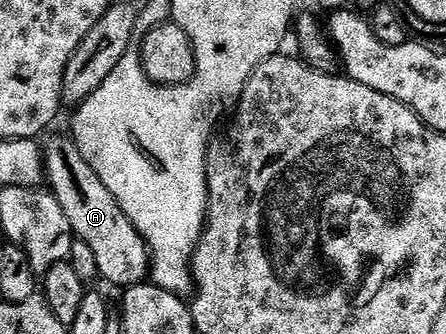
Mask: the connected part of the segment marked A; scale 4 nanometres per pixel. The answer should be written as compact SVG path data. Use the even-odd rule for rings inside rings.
M67 139L67 141L59 142L51 154L46 154L45 175L46 178L49 177L51 183L49 187L52 194L69 218L71 231L74 232L78 240L87 243L95 253L100 278L103 281L111 282L115 287L121 287L120 289L128 289L142 284L148 278L153 267L153 258L148 245L141 237L141 233L137 233L133 221L129 221L129 217L125 217L121 205L117 205L112 193L102 184L101 177L93 172L93 167L85 161L79 147L72 140Z

